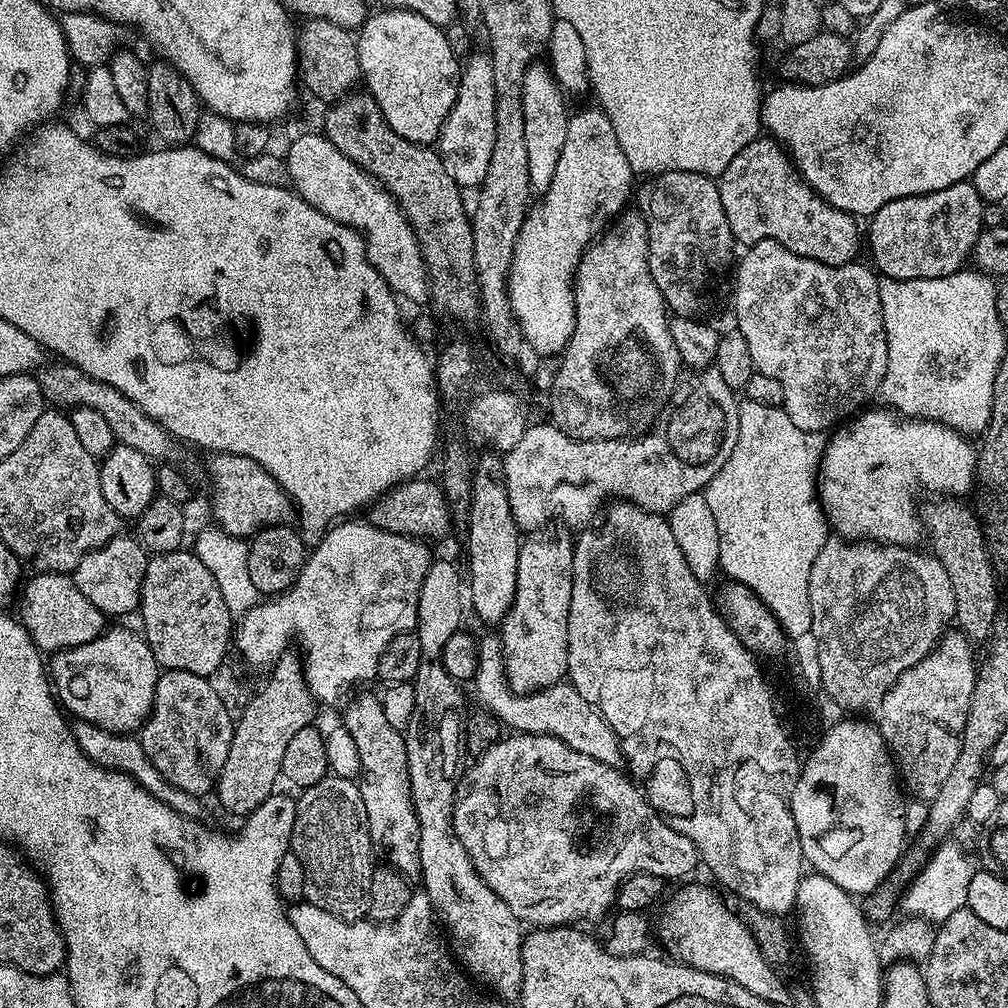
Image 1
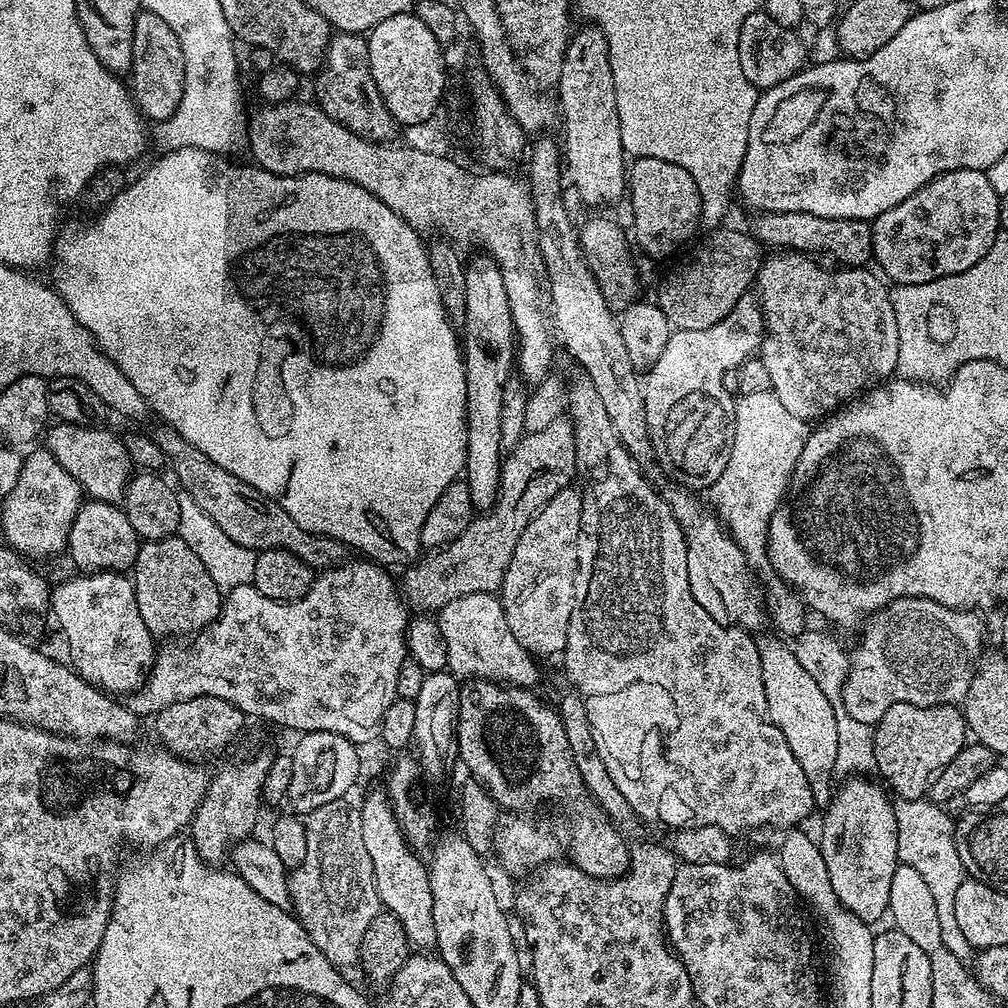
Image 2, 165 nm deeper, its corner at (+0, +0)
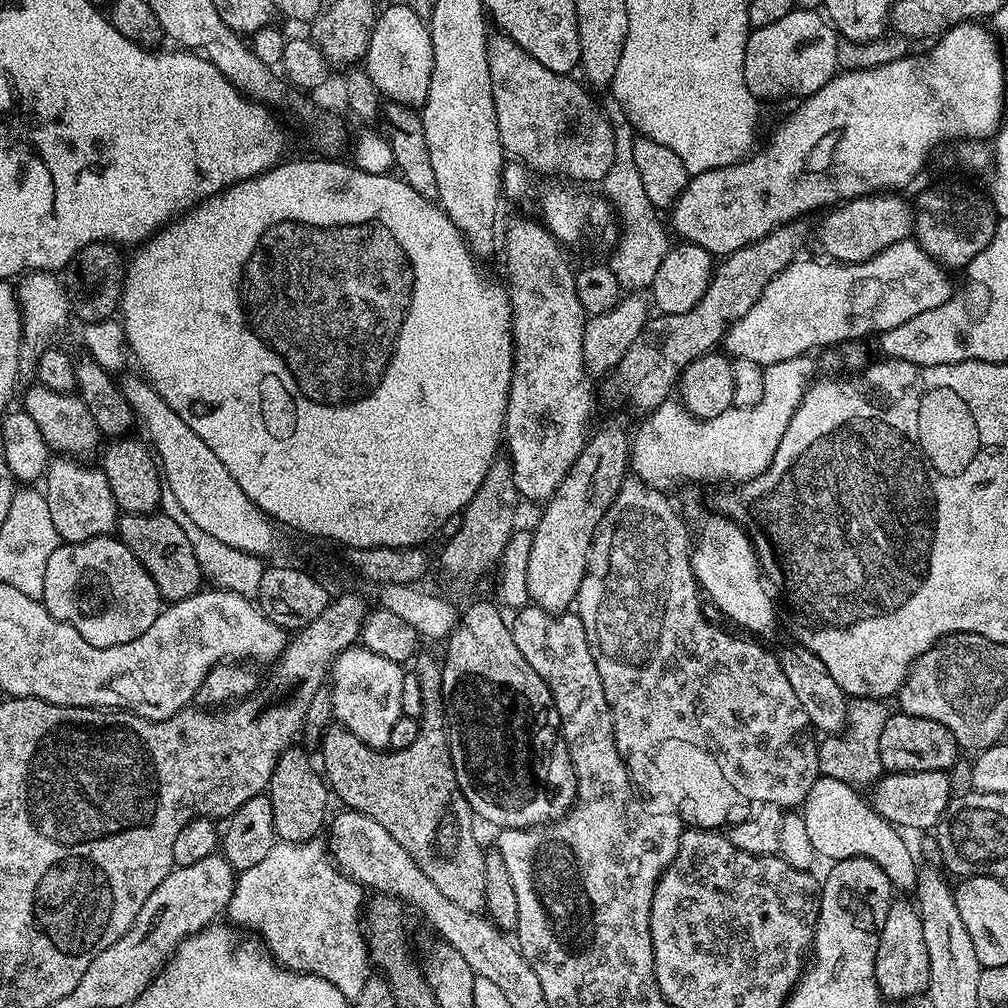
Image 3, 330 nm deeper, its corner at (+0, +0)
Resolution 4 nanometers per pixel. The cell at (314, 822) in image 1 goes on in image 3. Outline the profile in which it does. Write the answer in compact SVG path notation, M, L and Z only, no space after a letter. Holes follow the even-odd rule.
M319 839L306 844L276 842L262 862L237 875L236 889L228 903L226 916L237 925L249 924L273 960L283 968L326 978L326 982L336 986L347 1000L354 1002L358 994L362 994L362 986L366 986L370 975L368 946L362 927L365 901L365 889L336 867Z

